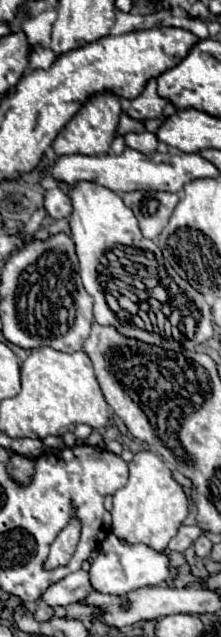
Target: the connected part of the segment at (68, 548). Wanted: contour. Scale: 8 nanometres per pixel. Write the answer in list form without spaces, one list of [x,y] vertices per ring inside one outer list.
[[[72,508],[72,518],[70,524],[58,534],[58,538],[54,540],[48,558],[44,560],[44,568],[46,570],[54,570],[60,566],[66,566],[70,562],[70,558],[74,556],[74,550],[78,546],[80,540],[80,520],[76,516],[76,508]]]

